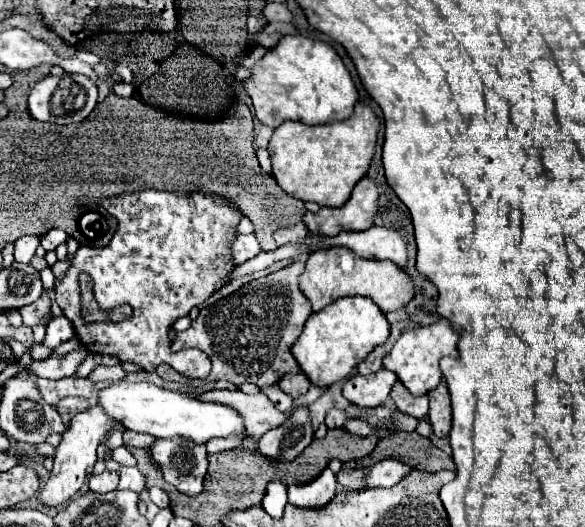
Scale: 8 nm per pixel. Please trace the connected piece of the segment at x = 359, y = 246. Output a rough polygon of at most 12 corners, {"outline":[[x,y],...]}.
{"outline":[[372,226],[326,238],[360,258],[406,268],[406,244],[396,230]]}

